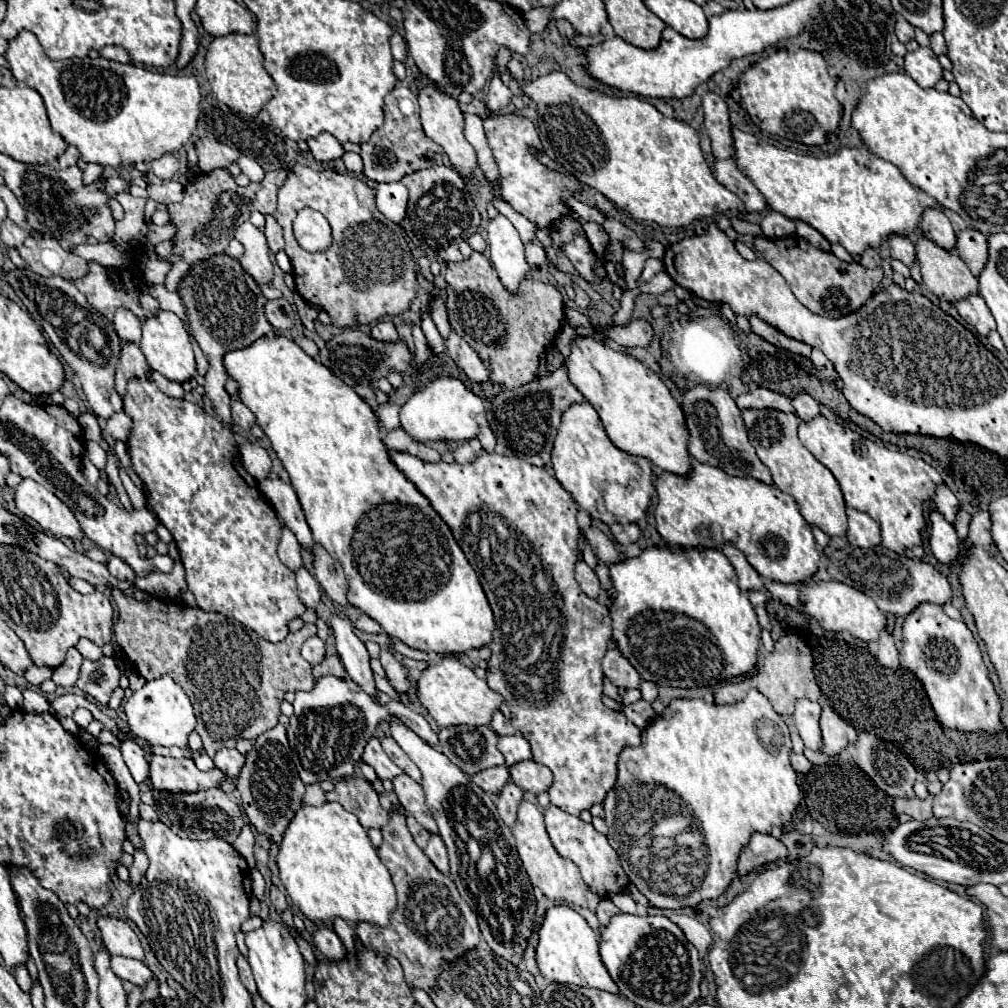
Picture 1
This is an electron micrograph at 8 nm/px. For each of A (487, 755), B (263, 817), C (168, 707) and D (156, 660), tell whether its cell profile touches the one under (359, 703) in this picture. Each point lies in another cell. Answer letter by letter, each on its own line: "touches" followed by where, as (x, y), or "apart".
A: touches (438, 740)
B: touches (292, 758)
C: apart
D: touches (307, 690)

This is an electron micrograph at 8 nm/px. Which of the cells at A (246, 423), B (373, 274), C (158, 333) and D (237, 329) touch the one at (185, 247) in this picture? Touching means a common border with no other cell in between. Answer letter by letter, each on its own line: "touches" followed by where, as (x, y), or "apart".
A: apart
B: touches (278, 191)
C: apart
D: touches (210, 257)

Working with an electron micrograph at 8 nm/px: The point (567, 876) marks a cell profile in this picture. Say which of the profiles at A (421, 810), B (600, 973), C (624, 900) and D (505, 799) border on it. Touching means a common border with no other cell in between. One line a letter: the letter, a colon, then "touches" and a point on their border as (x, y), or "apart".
A: apart
B: touches (563, 903)
C: apart
D: touches (516, 814)

